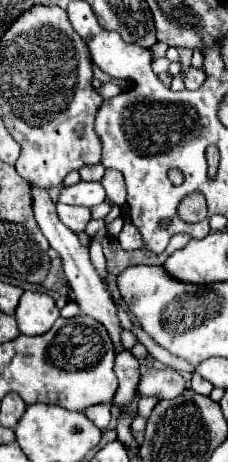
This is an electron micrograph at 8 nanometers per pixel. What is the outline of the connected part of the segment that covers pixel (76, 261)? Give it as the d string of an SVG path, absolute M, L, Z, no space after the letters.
M30 186L30 194L32 194L32 208L34 208L34 218L40 226L40 230L44 232L44 236L48 238L50 246L60 254L62 262L64 262L64 272L66 272L66 278L76 294L76 304L80 306L80 310L90 316L90 318L96 318L98 322L102 322L102 326L108 330L112 342L114 342L114 348L116 352L122 352L124 346L120 342L120 332L122 332L122 326L120 326L120 320L118 320L118 312L116 312L116 304L112 302L106 286L102 284L102 278L98 276L96 268L92 266L90 262L90 254L88 254L88 248L84 248L80 242L78 242L78 236L68 230L60 220L58 220L58 214L56 214L56 208L54 208L54 202L52 198L48 196L48 190L46 188L36 188L36 186Z

